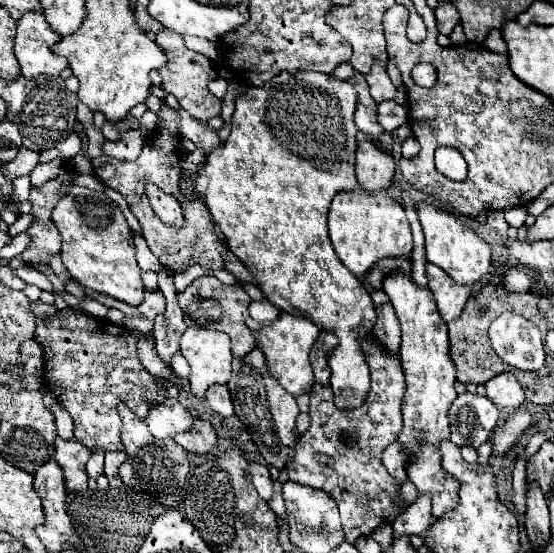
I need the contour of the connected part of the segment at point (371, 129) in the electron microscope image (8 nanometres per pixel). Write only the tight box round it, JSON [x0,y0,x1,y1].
[348,74,386,140]

